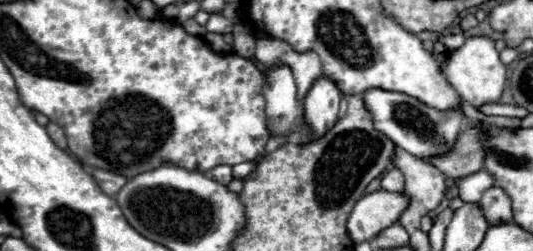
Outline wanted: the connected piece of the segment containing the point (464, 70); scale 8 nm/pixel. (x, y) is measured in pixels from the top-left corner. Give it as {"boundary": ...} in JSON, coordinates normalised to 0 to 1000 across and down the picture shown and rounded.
{"boundary":[[[910,143],[876,151],[876,167],[865,191],[857,191],[854,207],[842,215],[842,239],[839,239],[839,263],[831,287],[842,319],[842,335],[865,375],[865,390],[876,398],[880,414],[887,414],[891,430],[899,430],[906,414],[936,406],[944,351],[947,351],[947,319],[951,319],[951,271],[940,247],[936,207],[925,183],[925,159],[910,151]]]}

